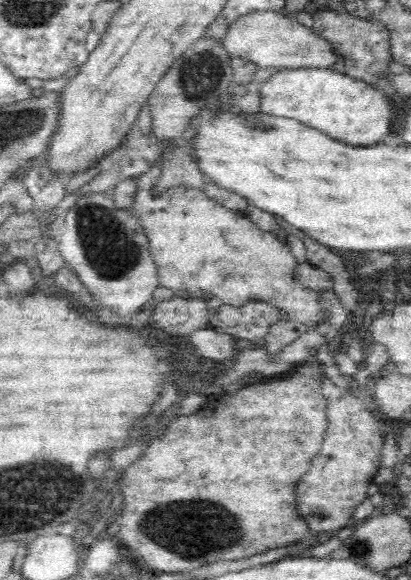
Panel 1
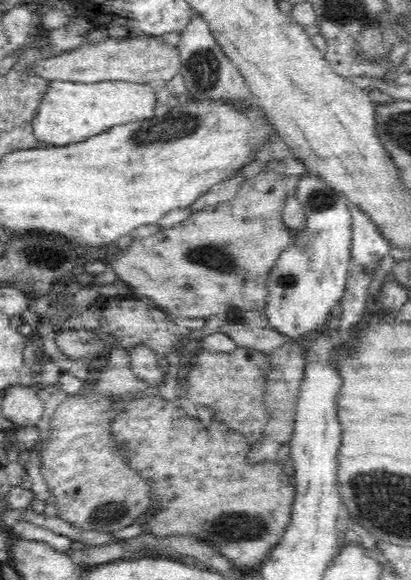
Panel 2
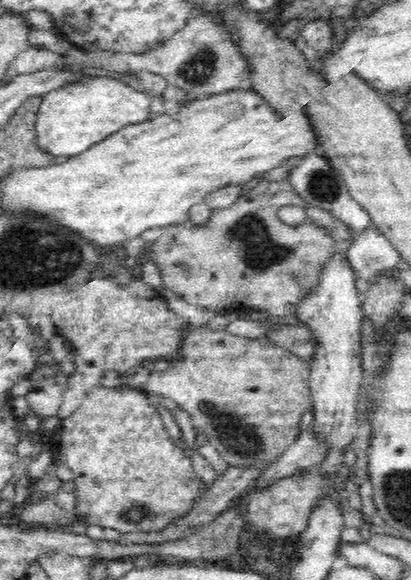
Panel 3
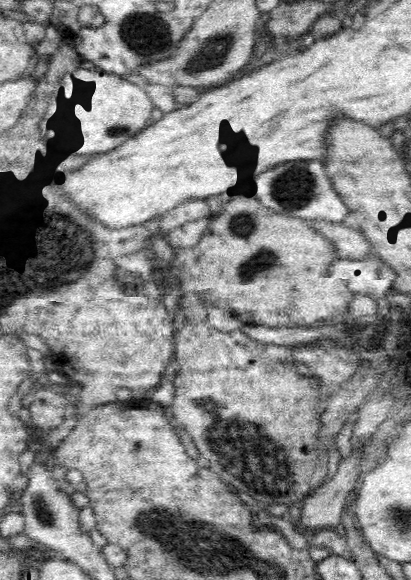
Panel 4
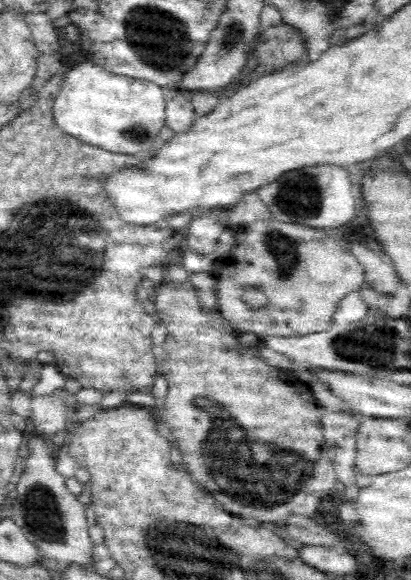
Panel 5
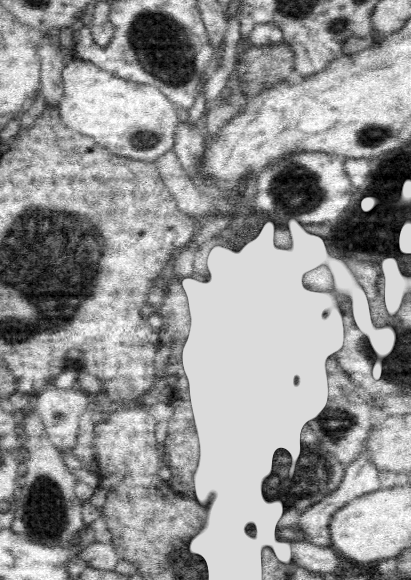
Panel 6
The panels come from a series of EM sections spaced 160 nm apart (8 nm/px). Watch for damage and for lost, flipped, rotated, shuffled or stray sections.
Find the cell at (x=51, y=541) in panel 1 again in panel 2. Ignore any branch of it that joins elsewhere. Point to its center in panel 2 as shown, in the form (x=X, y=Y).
(x=355, y=573)

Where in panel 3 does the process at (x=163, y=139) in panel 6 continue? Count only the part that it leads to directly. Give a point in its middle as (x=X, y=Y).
(x=68, y=119)

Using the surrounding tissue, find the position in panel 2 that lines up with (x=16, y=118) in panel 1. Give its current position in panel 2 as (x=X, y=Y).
(x=392, y=113)

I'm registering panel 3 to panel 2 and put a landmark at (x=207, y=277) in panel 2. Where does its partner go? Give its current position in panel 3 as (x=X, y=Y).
(x=220, y=261)

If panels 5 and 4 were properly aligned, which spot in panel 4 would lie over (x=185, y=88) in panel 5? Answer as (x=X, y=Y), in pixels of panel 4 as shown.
(x=177, y=90)

